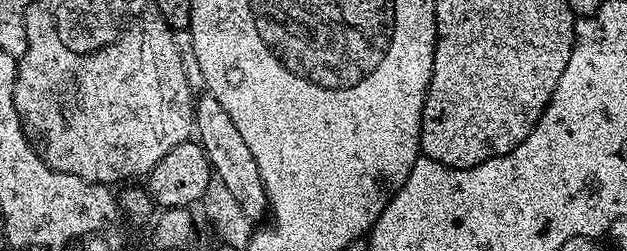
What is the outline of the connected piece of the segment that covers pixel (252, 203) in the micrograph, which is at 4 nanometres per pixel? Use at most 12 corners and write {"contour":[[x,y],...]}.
{"contour":[[194,101],[212,173],[251,221],[269,212],[257,162],[221,102]]}

